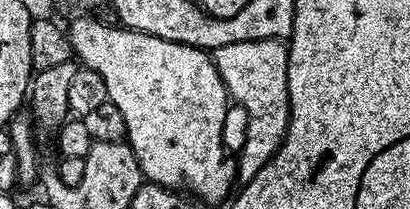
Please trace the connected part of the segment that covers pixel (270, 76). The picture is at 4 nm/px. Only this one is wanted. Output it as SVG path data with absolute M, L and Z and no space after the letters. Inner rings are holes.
M267 38L242 44L226 44L214 51L216 71L224 82L229 99L244 109L248 117L248 131L244 134L244 147L238 153L238 178L246 183L262 169L276 154L276 149L284 143L284 134L288 131L288 48L281 39Z

